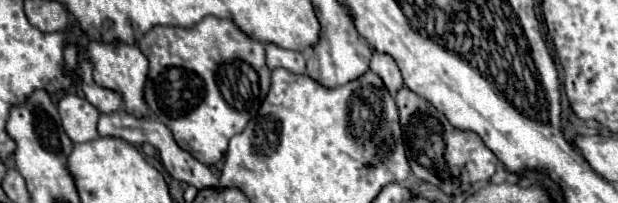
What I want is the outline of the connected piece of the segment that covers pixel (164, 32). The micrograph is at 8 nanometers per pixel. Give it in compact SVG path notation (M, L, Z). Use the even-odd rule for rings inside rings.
M206 16L192 30L178 26L156 26L140 38L138 48L150 62L144 96L154 116L172 130L176 144L202 164L212 166L220 162L228 150L230 138L246 128L252 112L260 108L270 90L270 70L266 66L264 46L240 32L232 20Z

